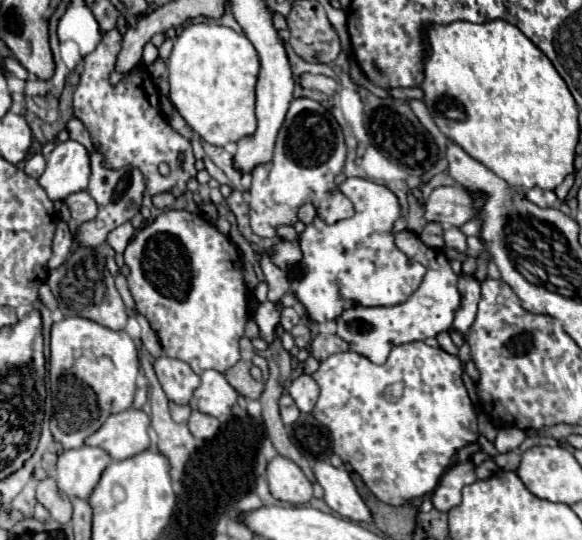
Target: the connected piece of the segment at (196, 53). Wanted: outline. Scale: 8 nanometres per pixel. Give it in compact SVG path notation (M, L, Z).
M193 22L177 36L167 70L173 106L205 142L225 146L227 142L237 142L255 132L255 82L259 60L245 34L237 34L219 24Z

